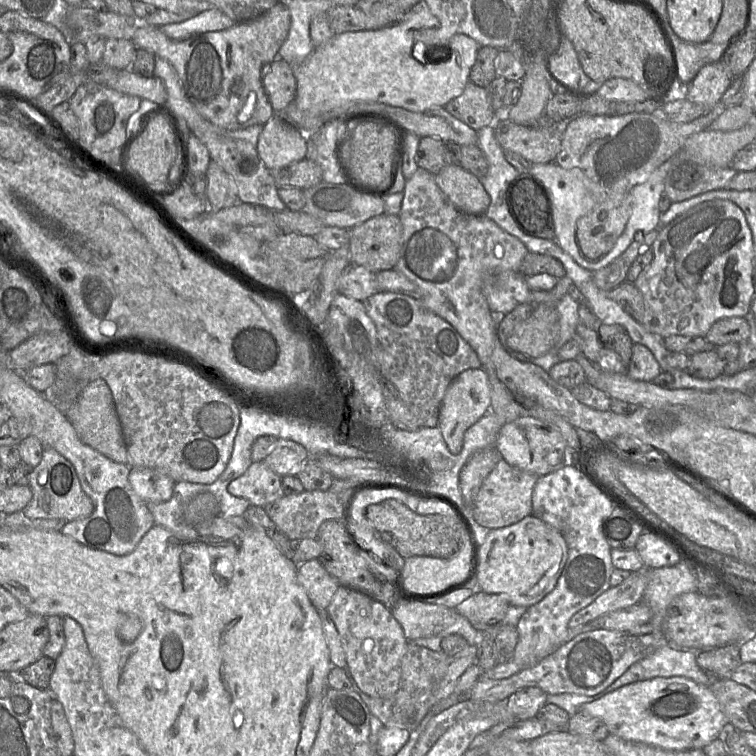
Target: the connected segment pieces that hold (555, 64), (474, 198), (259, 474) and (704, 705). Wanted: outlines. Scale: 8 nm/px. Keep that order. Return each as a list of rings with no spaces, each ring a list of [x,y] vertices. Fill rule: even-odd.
[[[563,34],[558,48],[548,58],[548,70],[552,77],[576,94],[582,94],[591,82],[582,69],[573,44]]]
[[[449,164],[435,174],[435,180],[446,198],[460,211],[482,215],[490,204],[490,196],[481,180],[461,165]]]
[[[252,462],[246,472],[228,485],[231,495],[249,501],[251,505],[265,507],[282,498],[281,477],[265,462]]]
[[[680,676],[656,677],[627,684],[599,699],[583,704],[579,711],[601,719],[609,734],[671,751],[703,749],[718,737],[724,725],[729,722],[708,686]]]

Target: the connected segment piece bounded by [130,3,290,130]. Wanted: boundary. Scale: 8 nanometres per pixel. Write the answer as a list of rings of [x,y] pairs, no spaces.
[[[278,3],[260,16],[229,29],[205,32],[186,40],[172,40],[159,27],[138,23],[130,35],[136,48],[147,50],[167,60],[177,72],[188,100],[198,113],[213,125],[229,130],[240,130],[252,125],[264,125],[276,115],[263,85],[268,66],[278,58],[278,52],[290,28],[290,13],[283,3]]]

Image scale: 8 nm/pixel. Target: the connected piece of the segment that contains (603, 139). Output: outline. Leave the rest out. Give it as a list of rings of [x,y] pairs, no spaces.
[[[716,107],[686,123],[676,123],[653,116],[649,110],[641,110],[623,115],[579,114],[562,125],[562,145],[555,162],[564,169],[579,168],[588,178],[588,191],[593,195],[596,206],[580,217],[576,225],[576,239],[581,253],[590,260],[604,257],[615,245],[625,229],[631,214],[631,190],[646,181],[652,172],[683,147],[692,134],[710,127],[711,123],[725,108]]]

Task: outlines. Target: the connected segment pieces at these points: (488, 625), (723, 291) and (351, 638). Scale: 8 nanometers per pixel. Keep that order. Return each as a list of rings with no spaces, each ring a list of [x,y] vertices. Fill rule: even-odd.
[[[475,590],[474,594],[455,609],[466,617],[478,631],[497,629],[501,626],[511,603],[504,596]]]
[[[715,199],[690,208],[660,228],[656,239],[651,245],[651,250],[653,251],[651,264],[634,282],[634,285],[642,294],[645,304],[645,312],[641,324],[650,333],[660,336],[660,338],[672,335],[704,337],[716,321],[723,318],[745,317],[750,311],[755,294],[753,237],[744,212],[735,203],[729,200]]]
[[[339,586],[327,612],[336,626],[347,666],[358,687],[375,698],[395,695],[400,684],[402,657],[409,641],[391,609],[365,593]]]

